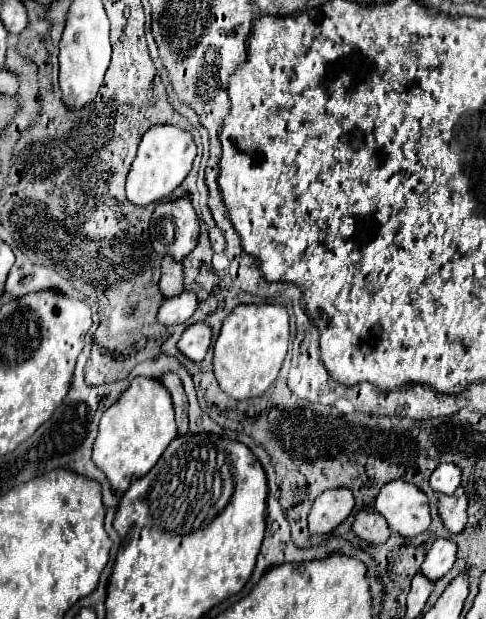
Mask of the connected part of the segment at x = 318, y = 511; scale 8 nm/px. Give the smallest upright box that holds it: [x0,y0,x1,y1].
[309,488,353,536]

